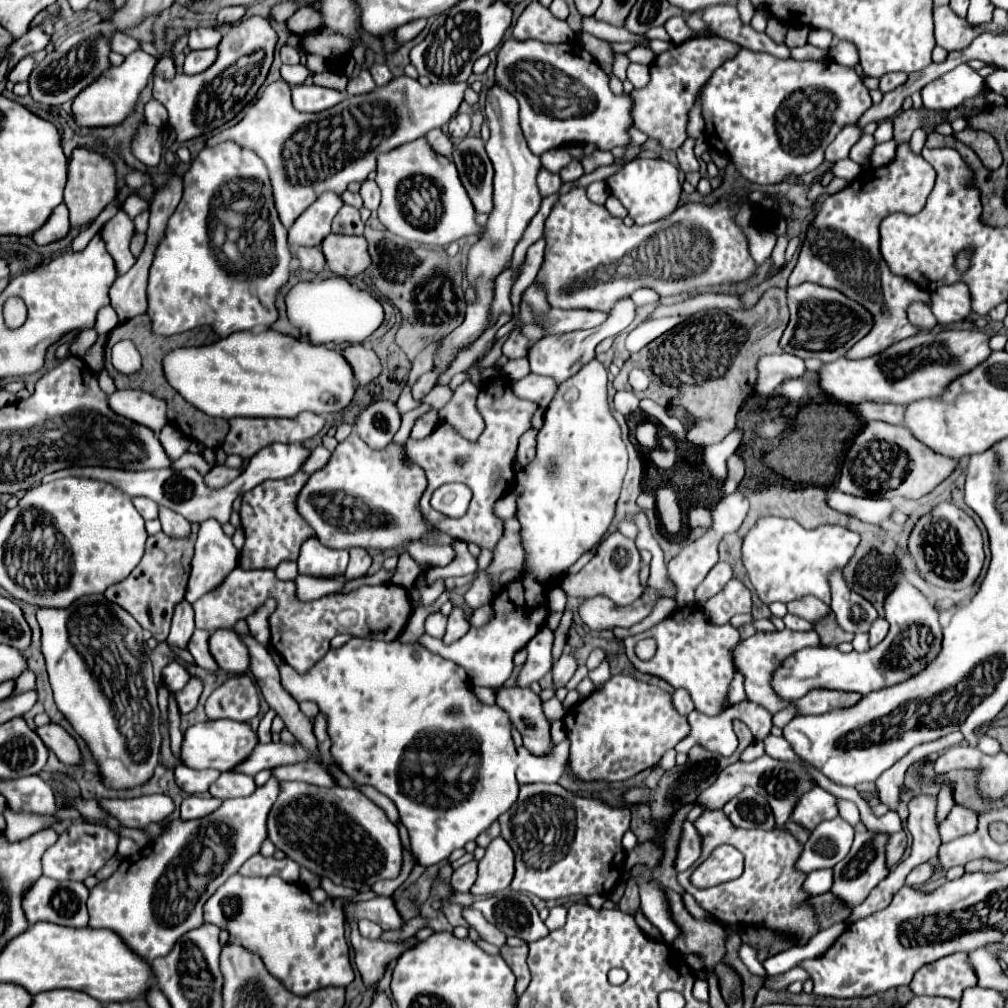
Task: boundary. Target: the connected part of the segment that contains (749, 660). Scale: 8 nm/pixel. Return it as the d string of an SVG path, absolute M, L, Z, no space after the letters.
M780 630L780 632L756 632L752 638L740 640L734 646L732 652L732 662L736 672L740 672L744 676L744 692L748 698L752 698L754 702L762 704L764 708L768 708L772 714L776 714L778 710L782 710L784 706L788 706L788 702L780 702L780 698L776 698L776 694L772 694L772 688L768 686L768 678L772 678L772 670L776 670L776 664L780 664L784 658L788 658L788 654L806 648L806 646L818 646L820 638L818 634L812 632L794 632L794 630Z

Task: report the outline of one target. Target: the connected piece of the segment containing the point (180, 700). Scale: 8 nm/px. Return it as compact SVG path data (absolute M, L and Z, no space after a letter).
M192 678L180 692L176 692L174 700L178 704L180 714L192 712L196 708L196 704L198 704L200 694L202 694L202 680L200 678Z

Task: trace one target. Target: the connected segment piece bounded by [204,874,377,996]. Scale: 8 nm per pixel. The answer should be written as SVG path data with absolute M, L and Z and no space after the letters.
M234 874L204 904L204 920L228 930L236 944L258 954L266 970L296 996L308 996L314 990L348 986L354 980L350 948L344 936L344 900L358 902L376 897L368 891L350 898L328 898L316 904L302 884L290 884L276 876L244 878Z

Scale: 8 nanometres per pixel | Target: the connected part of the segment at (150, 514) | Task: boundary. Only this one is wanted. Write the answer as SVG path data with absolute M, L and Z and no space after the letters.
M132 498L132 504L136 506L136 510L142 514L144 520L154 520L158 518L158 506L156 502L148 500L148 498Z

